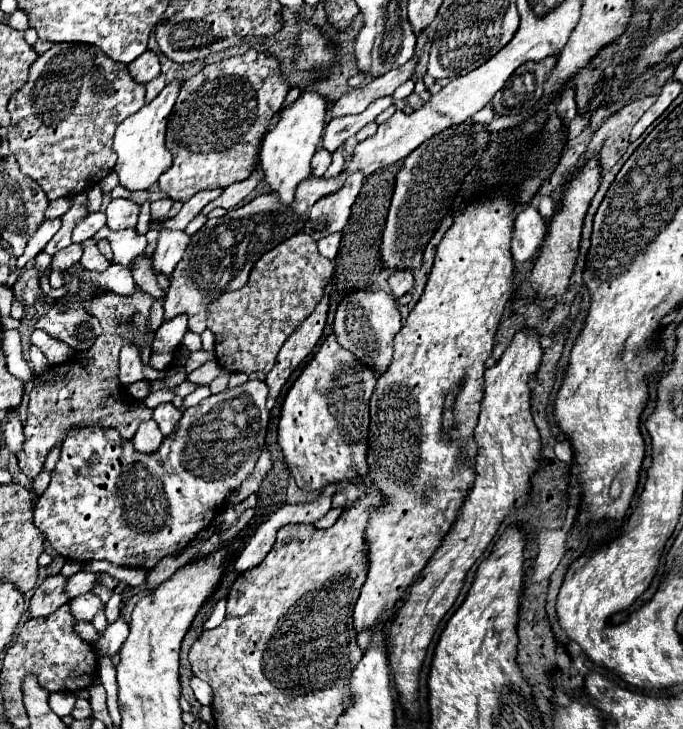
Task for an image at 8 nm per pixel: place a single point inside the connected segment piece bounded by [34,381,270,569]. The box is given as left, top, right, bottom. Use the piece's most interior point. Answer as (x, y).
(106, 501)

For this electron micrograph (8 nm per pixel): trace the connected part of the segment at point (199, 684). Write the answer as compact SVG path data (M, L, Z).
M192 677L190 686L194 691L194 695L196 695L196 699L200 701L200 705L206 705L206 707L212 705L212 687L210 685L206 685L202 679Z

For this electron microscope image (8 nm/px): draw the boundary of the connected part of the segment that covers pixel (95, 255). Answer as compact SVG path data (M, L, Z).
M94 239L84 241L82 247L84 247L84 255L80 259L80 267L84 271L98 271L98 273L102 273L102 271L106 271L110 267L110 263L106 261L106 257L98 251Z

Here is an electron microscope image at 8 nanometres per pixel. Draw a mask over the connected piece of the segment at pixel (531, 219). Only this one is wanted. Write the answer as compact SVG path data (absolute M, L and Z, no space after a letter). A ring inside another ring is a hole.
M526 205L520 215L516 217L514 237L512 237L512 255L518 265L524 265L534 259L536 251L542 247L546 237L546 223L540 213Z

